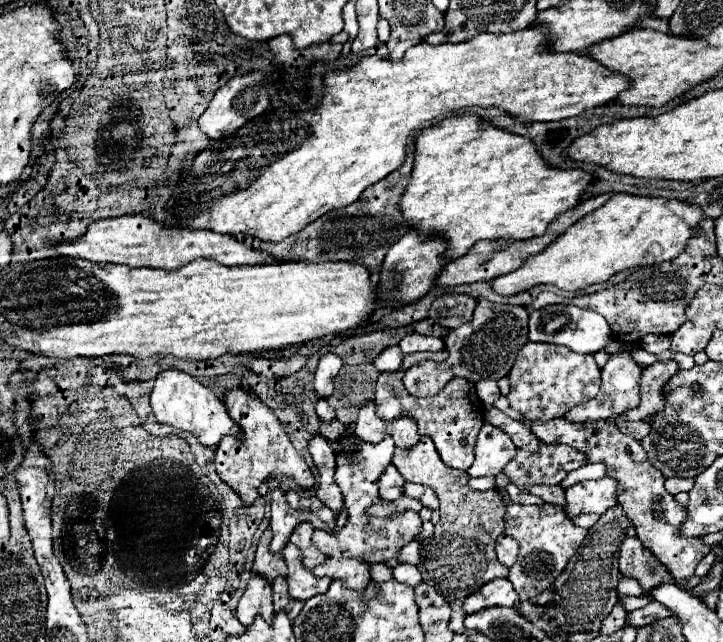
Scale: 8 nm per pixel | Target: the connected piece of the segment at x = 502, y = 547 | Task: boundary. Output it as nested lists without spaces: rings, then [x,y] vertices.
[[[502,534],[498,540],[496,540],[496,554],[498,554],[498,560],[504,564],[504,566],[512,566],[518,558],[518,542],[512,538],[512,536],[506,536]]]

